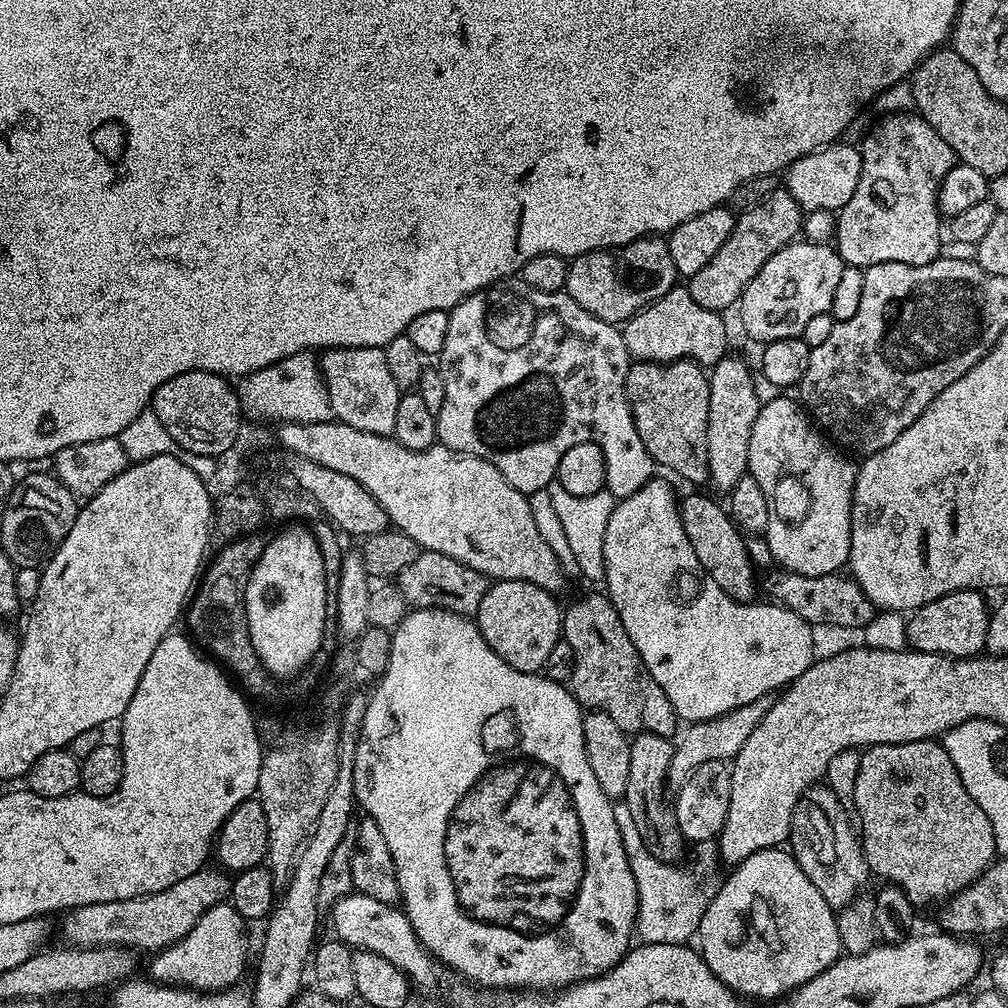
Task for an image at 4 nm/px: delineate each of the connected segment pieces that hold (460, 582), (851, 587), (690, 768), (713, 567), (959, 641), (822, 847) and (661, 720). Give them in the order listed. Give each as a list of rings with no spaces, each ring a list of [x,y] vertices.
[[[421,551],[420,556],[414,558],[414,562],[410,562],[410,566],[406,566],[398,577],[404,601],[413,609],[441,608],[469,618],[475,617],[478,606],[482,606],[489,583],[489,577],[441,552]]]
[[[780,570],[772,580],[771,599],[798,614],[807,624],[829,623],[830,626],[865,628],[872,620],[874,609],[870,598],[848,574],[831,576],[803,576],[797,572]]]
[[[767,699],[755,700],[746,706],[735,708],[733,712],[727,712],[725,716],[719,716],[717,720],[706,720],[703,724],[689,723],[685,727],[688,729],[685,730],[684,737],[682,737],[682,732],[672,749],[670,770],[666,781],[667,787],[678,790],[688,781],[689,774],[698,770],[698,766],[702,766],[706,762],[714,762],[715,760],[731,762],[738,754],[738,750],[742,750],[746,738],[750,738],[754,726],[758,726],[758,722],[762,722],[762,718],[768,712],[769,707],[770,704]]]
[[[688,496],[679,501],[682,526],[686,530],[686,538],[690,538],[690,546],[694,546],[694,554],[698,554],[698,562],[722,586],[724,593],[735,600],[751,601],[756,592],[756,572],[752,569],[752,556],[744,545],[742,535],[725,505],[708,496]]]
[[[963,588],[915,609],[906,620],[906,640],[915,651],[933,652],[939,656],[971,658],[985,651],[990,604],[979,591]]]
[[[813,786],[804,791],[804,797],[792,815],[790,851],[798,866],[802,866],[806,878],[818,886],[818,894],[822,894],[822,898],[826,898],[834,910],[847,908],[863,893],[860,891],[864,883],[870,880],[870,869],[864,861],[864,850],[857,829],[850,816],[848,821],[844,812],[847,812],[846,805],[829,788]]]
[[[603,591],[588,592],[563,609],[562,639],[574,650],[570,691],[581,706],[610,714],[629,734],[677,735],[678,717],[670,698],[646,670],[634,642],[630,642],[630,634],[626,634],[626,626],[622,626],[622,618],[618,618],[618,610]]]

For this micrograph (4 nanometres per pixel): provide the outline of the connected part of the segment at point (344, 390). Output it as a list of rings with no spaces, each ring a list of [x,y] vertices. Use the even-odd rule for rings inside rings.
[[[329,348],[319,357],[318,363],[329,394],[330,406],[339,423],[354,426],[354,430],[362,430],[366,434],[392,436],[402,390],[394,382],[394,374],[390,374],[383,348]]]

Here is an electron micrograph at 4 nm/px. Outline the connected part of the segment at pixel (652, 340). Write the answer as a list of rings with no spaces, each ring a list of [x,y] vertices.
[[[684,286],[670,289],[662,294],[662,298],[633,314],[629,320],[624,321],[622,331],[629,357],[636,362],[667,362],[687,358],[701,366],[715,366],[729,351],[730,329],[724,325],[724,316],[698,306],[698,302],[690,298],[687,287]]]

